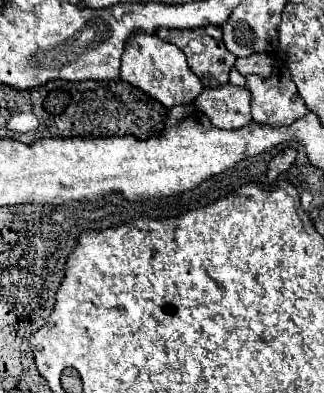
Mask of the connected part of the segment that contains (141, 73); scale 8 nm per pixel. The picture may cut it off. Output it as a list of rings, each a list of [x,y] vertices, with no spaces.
[[[134,34],[128,40],[126,54],[122,56],[122,80],[130,82],[132,86],[144,90],[158,102],[162,102],[166,108],[172,108],[176,104],[192,104],[196,96],[204,90],[202,82],[196,78],[196,74],[190,70],[186,56],[182,50],[178,50],[174,44],[168,44],[160,40],[156,34]]]

